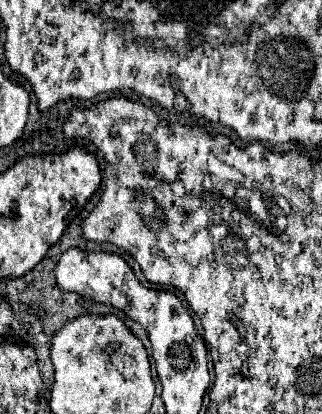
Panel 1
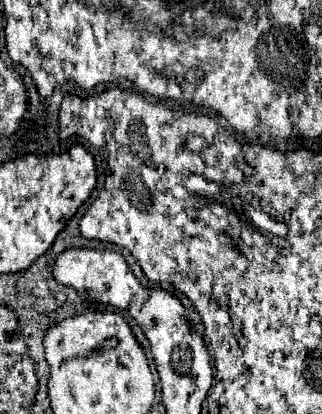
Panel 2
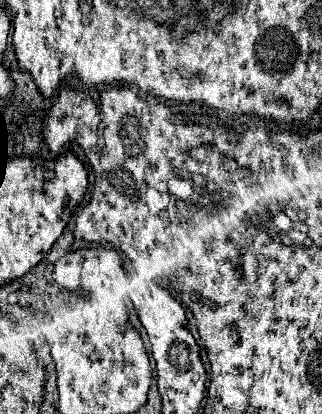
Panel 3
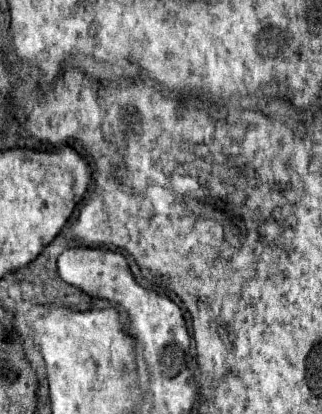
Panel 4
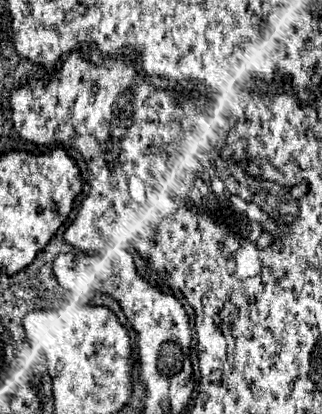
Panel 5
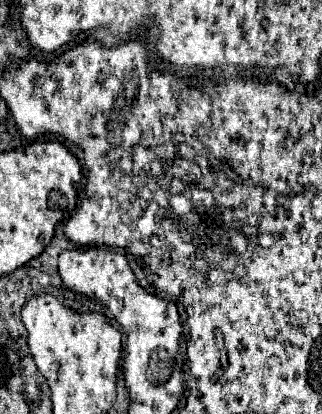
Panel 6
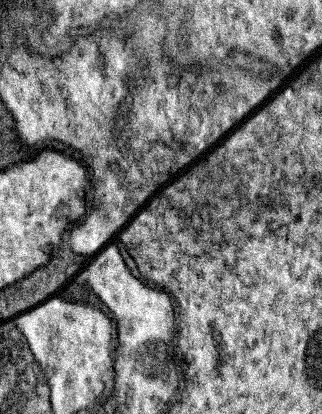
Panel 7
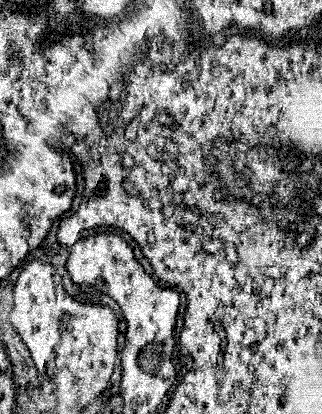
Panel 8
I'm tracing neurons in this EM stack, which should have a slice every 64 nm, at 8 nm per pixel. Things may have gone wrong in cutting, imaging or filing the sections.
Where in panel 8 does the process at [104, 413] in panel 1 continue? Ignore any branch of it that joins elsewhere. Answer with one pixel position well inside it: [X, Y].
[78, 342]

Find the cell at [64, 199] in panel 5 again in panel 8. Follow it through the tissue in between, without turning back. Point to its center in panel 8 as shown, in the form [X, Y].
[8, 207]

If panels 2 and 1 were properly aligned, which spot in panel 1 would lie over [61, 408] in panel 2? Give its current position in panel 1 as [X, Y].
[63, 408]

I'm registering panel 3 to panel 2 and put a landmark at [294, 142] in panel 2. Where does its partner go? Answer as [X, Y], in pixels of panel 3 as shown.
[285, 137]

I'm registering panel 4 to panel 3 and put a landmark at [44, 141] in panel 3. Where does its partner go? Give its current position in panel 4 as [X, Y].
[47, 136]

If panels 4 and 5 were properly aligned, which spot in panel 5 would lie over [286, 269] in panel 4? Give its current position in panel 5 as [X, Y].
[290, 265]

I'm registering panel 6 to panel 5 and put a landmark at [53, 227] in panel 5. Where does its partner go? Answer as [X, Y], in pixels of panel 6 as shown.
[57, 223]

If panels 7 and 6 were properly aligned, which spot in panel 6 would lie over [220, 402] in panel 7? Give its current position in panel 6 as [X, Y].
[219, 407]

